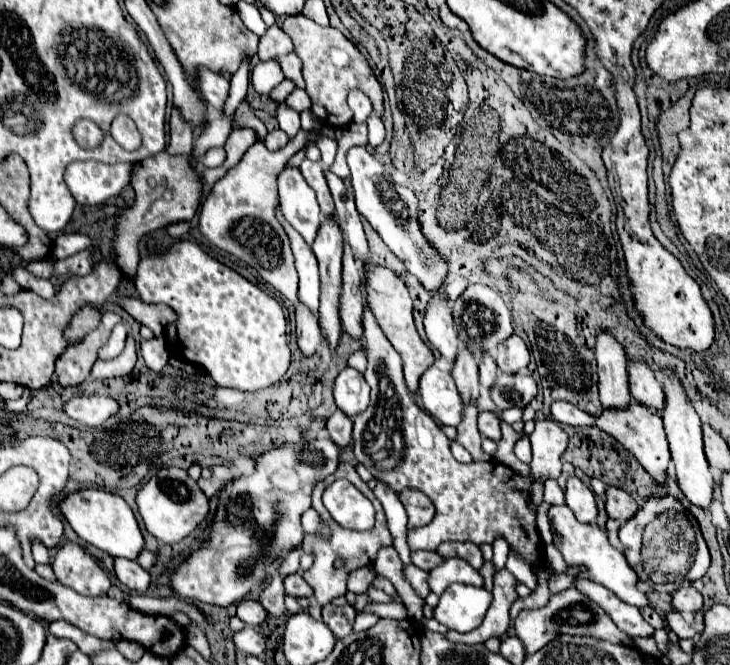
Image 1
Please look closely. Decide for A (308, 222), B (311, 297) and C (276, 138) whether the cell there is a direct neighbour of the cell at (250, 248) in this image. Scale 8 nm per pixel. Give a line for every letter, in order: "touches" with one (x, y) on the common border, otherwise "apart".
A: touches (277, 184)
B: touches (290, 250)
C: touches (275, 150)

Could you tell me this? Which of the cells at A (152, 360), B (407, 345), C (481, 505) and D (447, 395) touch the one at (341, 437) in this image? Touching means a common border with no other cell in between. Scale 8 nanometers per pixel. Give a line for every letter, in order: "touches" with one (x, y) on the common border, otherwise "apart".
A: apart
B: apart
C: touches (352, 431)
D: apart

